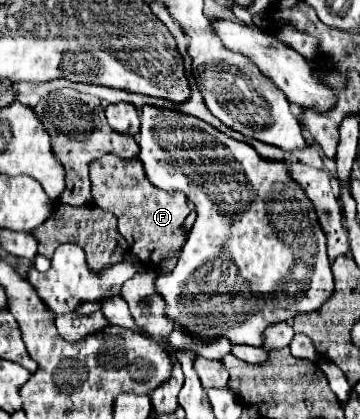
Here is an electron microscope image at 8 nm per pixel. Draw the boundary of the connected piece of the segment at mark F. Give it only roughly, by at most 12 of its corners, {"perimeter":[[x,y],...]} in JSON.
{"perimeter":[[141,161],[91,163],[97,207],[157,269],[187,239],[189,199],[145,179]]}

